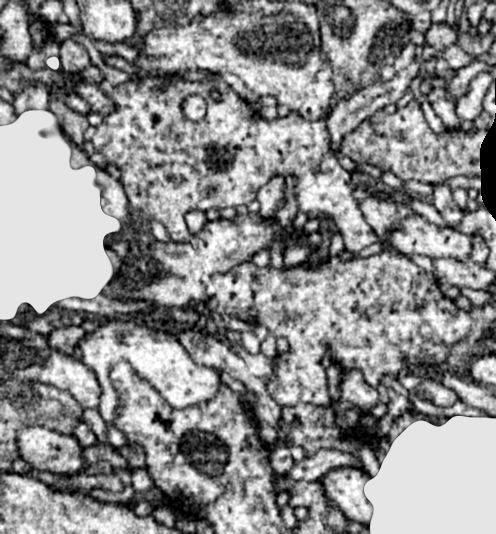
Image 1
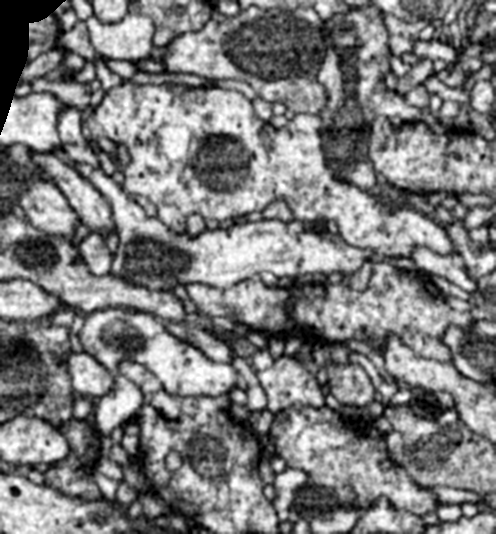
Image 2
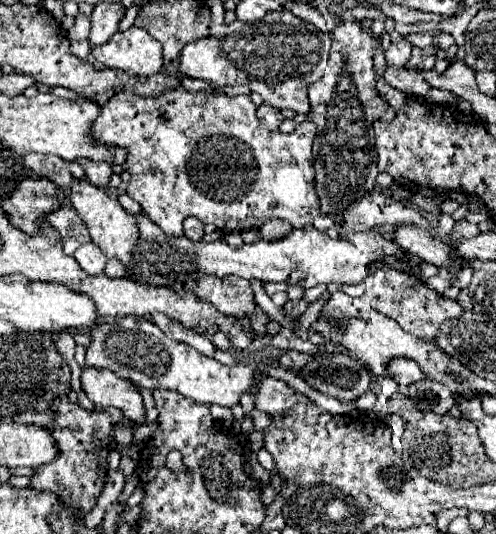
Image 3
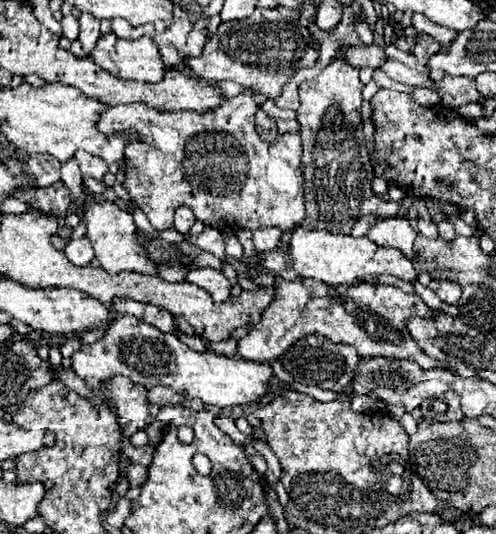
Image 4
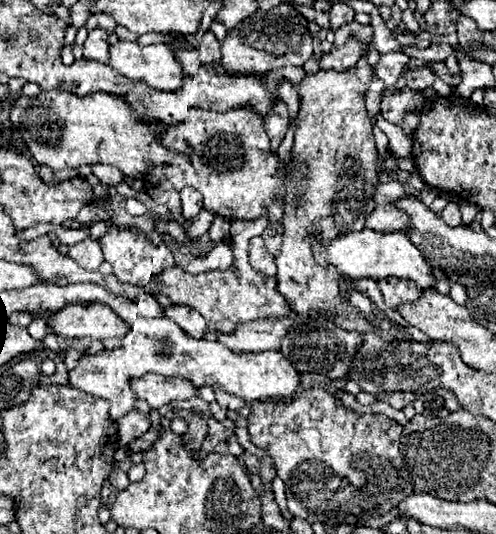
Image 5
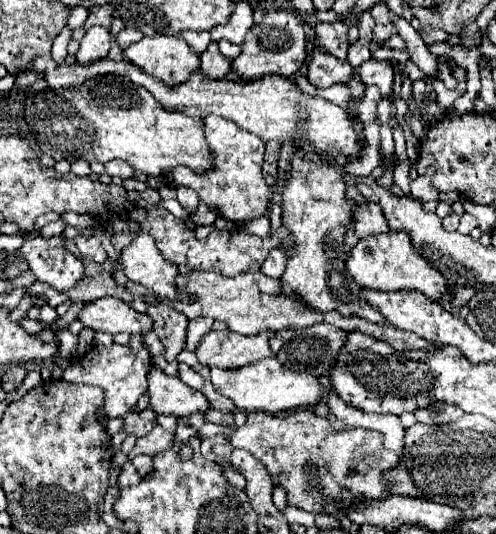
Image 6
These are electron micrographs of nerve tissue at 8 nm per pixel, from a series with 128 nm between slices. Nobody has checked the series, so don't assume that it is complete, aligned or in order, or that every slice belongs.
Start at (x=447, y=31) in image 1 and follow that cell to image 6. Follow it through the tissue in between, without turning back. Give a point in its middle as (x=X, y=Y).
(x=325, y=70)

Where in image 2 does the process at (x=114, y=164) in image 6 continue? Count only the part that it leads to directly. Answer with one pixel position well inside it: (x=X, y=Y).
(x=75, y=145)

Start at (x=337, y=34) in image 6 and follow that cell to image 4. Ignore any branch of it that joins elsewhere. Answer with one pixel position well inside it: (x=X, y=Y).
(x=330, y=12)

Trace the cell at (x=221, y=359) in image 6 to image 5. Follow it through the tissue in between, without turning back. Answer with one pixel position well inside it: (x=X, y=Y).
(x=334, y=137)

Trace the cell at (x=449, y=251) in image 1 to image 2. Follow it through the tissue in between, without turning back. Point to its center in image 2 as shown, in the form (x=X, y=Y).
(x=193, y=152)

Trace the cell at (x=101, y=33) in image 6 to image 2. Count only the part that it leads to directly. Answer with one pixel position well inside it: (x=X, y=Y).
(x=111, y=5)

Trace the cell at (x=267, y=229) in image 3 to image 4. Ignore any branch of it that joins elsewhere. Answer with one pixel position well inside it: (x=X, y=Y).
(x=268, y=238)

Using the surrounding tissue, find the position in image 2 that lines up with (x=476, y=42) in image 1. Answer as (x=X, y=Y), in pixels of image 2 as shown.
(x=480, y=51)

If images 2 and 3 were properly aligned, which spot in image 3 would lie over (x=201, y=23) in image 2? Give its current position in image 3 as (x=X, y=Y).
(x=202, y=29)

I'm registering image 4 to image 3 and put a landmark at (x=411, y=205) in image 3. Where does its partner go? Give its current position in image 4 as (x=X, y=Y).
(x=404, y=212)

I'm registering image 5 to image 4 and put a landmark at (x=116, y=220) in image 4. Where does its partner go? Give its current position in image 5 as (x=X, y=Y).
(x=123, y=226)

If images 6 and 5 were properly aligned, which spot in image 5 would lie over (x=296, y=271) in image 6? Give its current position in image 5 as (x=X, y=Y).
(x=297, y=264)

